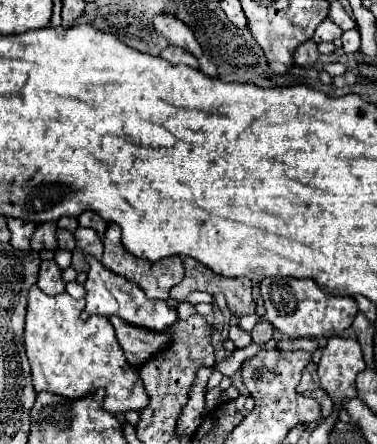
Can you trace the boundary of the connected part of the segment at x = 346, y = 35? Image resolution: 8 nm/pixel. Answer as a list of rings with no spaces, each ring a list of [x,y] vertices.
[[[356,29],[344,31],[341,36],[342,48],[346,53],[357,51],[361,45],[360,33]]]

